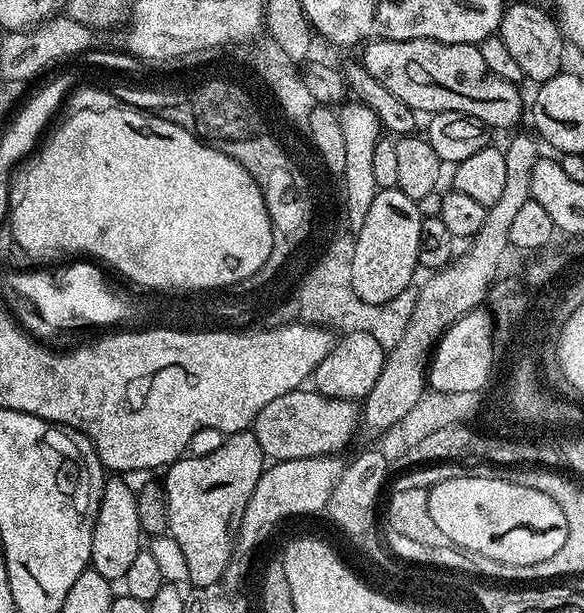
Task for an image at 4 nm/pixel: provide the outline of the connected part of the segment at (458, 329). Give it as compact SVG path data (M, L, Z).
M475 310L461 316L456 323L442 333L434 345L428 360L428 384L436 391L476 391L481 393L490 380L490 371L494 368L494 350L496 351L496 324L483 310Z

